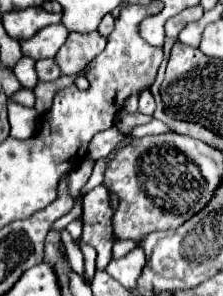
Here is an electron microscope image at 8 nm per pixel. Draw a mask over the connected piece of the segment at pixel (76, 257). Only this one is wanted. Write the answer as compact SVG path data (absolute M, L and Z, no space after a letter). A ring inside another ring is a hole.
M66 229L61 231L61 239L66 247L67 257L72 269L84 280L84 257L81 250L74 246L73 239Z

